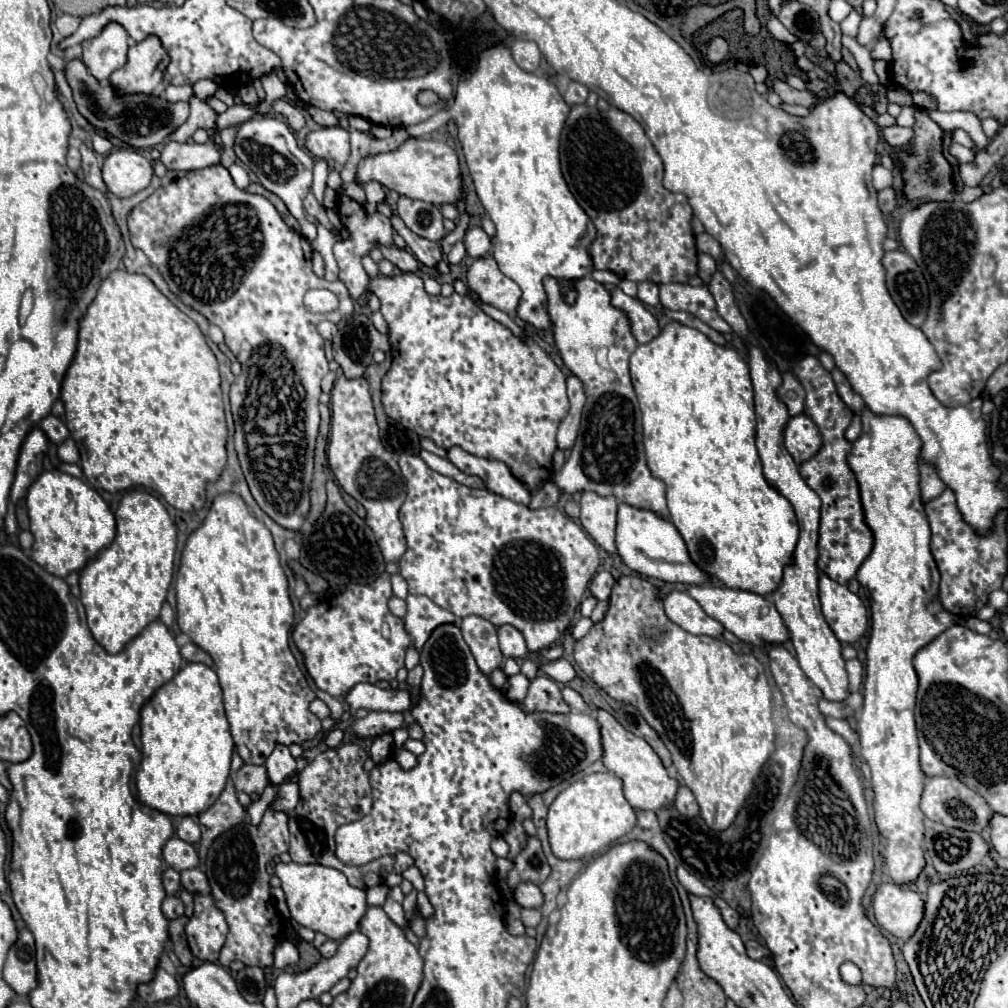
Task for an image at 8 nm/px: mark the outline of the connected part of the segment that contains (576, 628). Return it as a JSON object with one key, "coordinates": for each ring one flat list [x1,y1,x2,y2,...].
{"coordinates":[[581,617,579,618,576,623,574,624,571,635,575,640,581,639,588,633,590,628,592,627,593,622,588,617]]}

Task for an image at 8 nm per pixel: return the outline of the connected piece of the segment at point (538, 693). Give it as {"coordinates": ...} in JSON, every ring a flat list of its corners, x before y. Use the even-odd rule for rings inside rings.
{"coordinates":[[536,677,530,683,528,695,524,699,524,709,528,711,550,711,550,713,566,713,568,705,560,695,560,687,550,677]]}

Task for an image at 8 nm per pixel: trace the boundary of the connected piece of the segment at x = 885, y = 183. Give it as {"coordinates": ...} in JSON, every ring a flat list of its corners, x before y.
{"coordinates":[[876,163,876,167,872,169,872,183,878,191,884,189,884,187,890,187,892,185,892,171,888,171,886,167]]}

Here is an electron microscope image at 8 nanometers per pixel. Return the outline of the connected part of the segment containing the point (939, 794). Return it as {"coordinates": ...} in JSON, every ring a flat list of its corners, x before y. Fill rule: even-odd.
{"coordinates":[[930,777,924,787,920,809,932,821,938,821,948,827,958,827,964,831,976,831,976,833,988,827,988,817,992,815,992,809,988,807,986,799,976,791,972,791,970,787,966,787,956,777]]}

